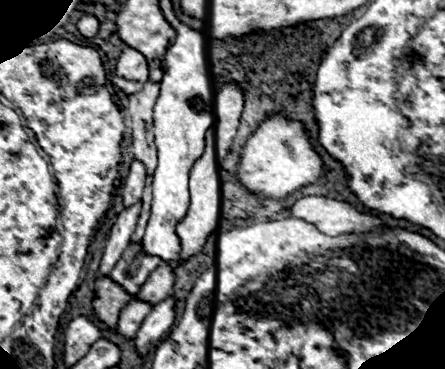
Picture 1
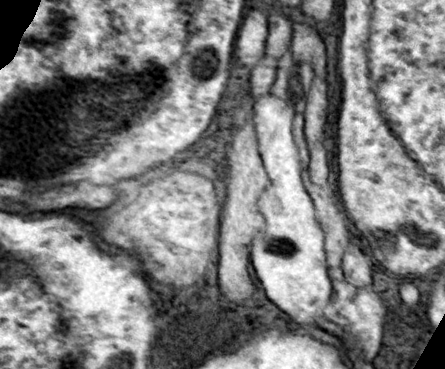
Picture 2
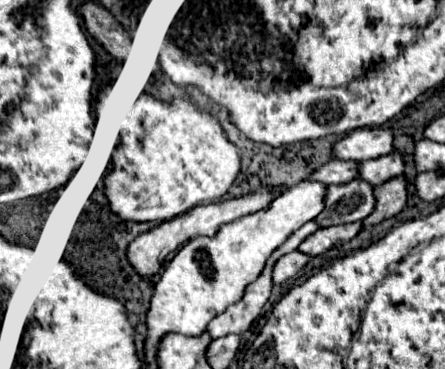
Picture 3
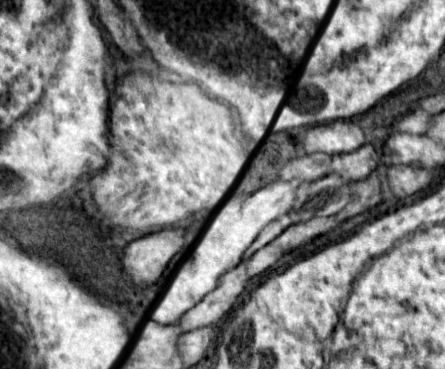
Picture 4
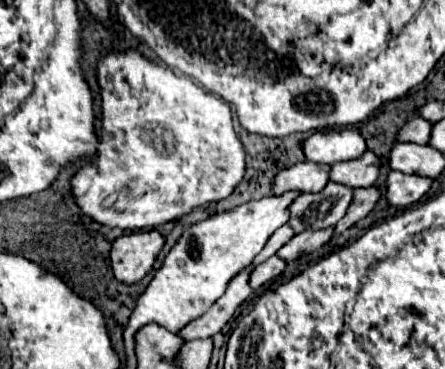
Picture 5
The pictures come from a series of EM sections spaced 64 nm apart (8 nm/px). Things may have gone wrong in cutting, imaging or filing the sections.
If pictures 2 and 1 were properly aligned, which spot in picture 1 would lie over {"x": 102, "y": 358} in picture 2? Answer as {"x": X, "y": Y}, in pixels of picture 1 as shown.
{"x": 384, "y": 57}

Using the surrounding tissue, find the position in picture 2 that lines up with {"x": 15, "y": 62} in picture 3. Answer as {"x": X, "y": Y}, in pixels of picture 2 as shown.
{"x": 25, "y": 295}

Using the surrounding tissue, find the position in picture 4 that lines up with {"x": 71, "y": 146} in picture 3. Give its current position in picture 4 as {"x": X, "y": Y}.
{"x": 86, "y": 153}

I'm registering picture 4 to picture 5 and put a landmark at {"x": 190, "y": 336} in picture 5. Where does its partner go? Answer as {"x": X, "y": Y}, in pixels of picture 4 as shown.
{"x": 179, "y": 329}

